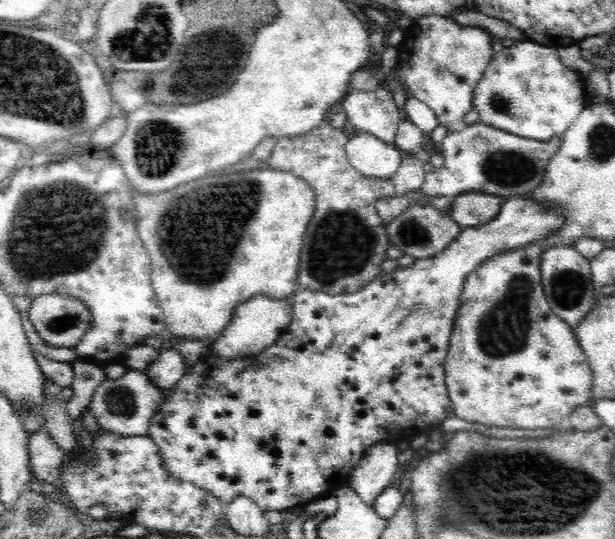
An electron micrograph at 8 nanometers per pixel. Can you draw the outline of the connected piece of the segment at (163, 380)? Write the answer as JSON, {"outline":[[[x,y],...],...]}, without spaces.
{"outline":[[[163,351],[161,355],[149,366],[146,374],[158,388],[169,390],[179,383],[185,375],[185,358],[175,351]]]}

